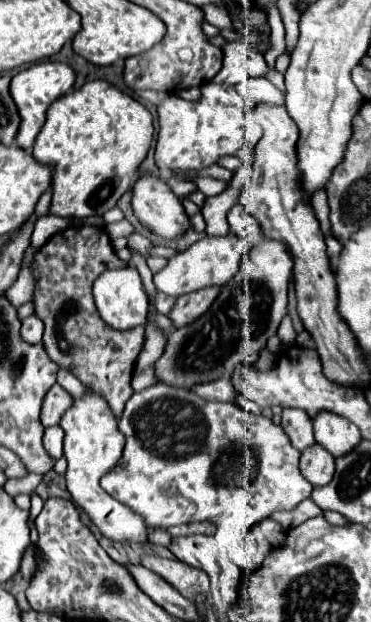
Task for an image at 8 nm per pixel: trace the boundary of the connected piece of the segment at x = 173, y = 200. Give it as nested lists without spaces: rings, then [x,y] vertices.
[[[139,178],[133,186],[131,204],[139,222],[161,238],[177,238],[191,230],[181,200],[161,178]]]

